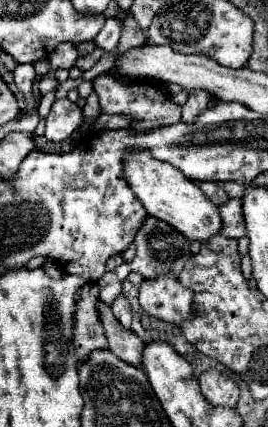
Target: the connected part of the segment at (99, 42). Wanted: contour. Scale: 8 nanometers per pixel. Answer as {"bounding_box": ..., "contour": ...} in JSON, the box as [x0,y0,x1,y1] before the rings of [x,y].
{"bounding_box":[95,17,123,53],"contour":[[[109,17],[109,19],[105,21],[105,27],[101,29],[101,33],[95,37],[95,45],[97,45],[99,49],[103,49],[105,53],[111,53],[111,51],[117,47],[117,43],[119,43],[121,29],[123,29],[123,27],[121,27],[119,19]]]}

